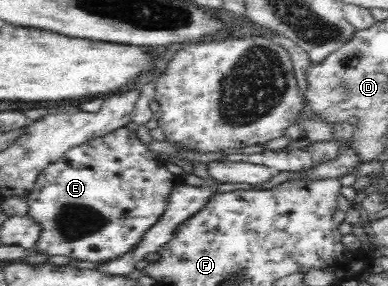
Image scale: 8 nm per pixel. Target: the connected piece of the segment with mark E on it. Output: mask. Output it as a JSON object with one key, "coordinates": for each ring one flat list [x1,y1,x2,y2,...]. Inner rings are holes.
{"coordinates":[[126,126,66,151,36,180,33,191,26,196,29,216,41,224,41,237,35,249,51,257,62,255,73,261,97,263,109,262,133,251,144,238,145,231,161,219,173,189,184,183,181,175,174,175,165,165,161,167,155,161,155,152,151,152]]}

